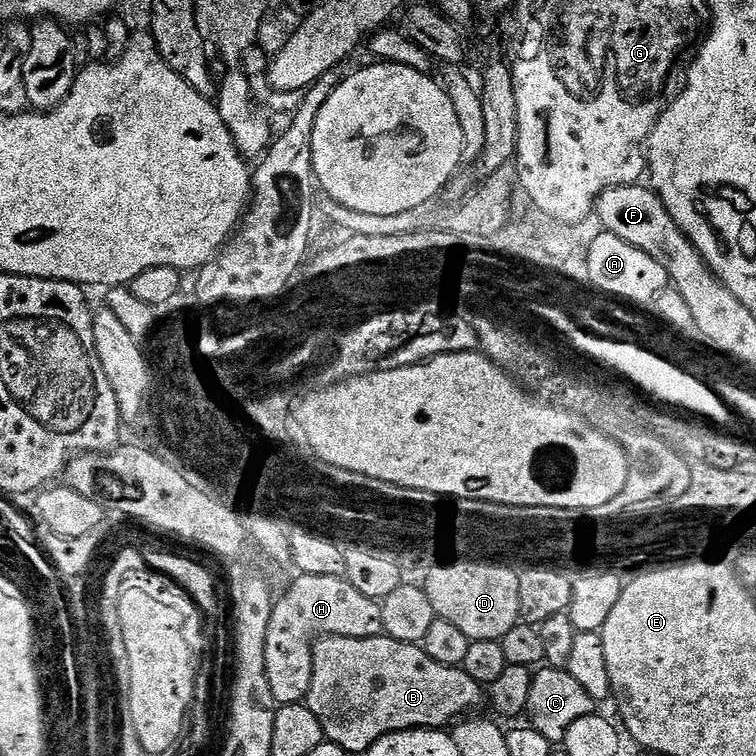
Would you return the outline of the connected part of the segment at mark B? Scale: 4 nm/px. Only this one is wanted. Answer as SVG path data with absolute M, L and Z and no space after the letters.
M382 635L374 638L322 636L312 645L312 681L306 703L314 718L322 722L325 741L338 745L345 754L362 754L392 732L405 732L411 728L447 729L485 700L485 689L474 682L463 667L451 668L442 666L442 662L434 662L420 644L398 642Z

